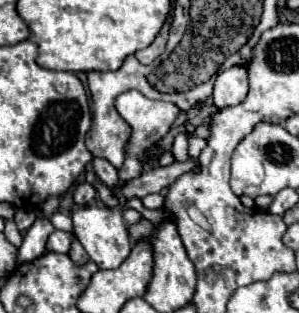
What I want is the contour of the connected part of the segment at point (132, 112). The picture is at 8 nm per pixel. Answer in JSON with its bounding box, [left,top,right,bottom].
[115,89,179,183]

